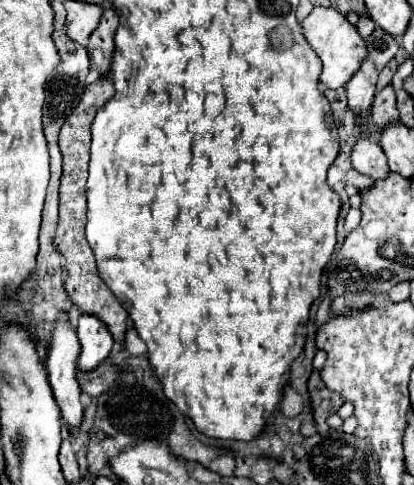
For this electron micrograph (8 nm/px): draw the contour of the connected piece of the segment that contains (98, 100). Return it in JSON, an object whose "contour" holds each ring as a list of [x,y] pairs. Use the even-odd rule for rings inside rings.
{"contour":[[[109,76],[97,78],[93,84],[89,84],[81,96],[81,102],[77,108],[71,112],[71,116],[65,120],[61,134],[59,134],[59,148],[63,154],[63,176],[61,176],[61,186],[59,186],[59,224],[57,224],[57,234],[55,234],[55,248],[63,254],[67,262],[67,282],[65,290],[71,296],[73,304],[79,308],[79,312],[89,312],[107,322],[109,332],[117,342],[123,340],[125,330],[129,326],[129,316],[127,310],[121,306],[117,296],[107,288],[107,284],[99,278],[93,250],[87,244],[85,238],[85,224],[87,224],[87,200],[85,200],[85,182],[87,182],[87,162],[89,162],[89,146],[91,146],[91,122],[97,114],[97,108],[103,106],[111,96],[113,96],[113,80]]]}

